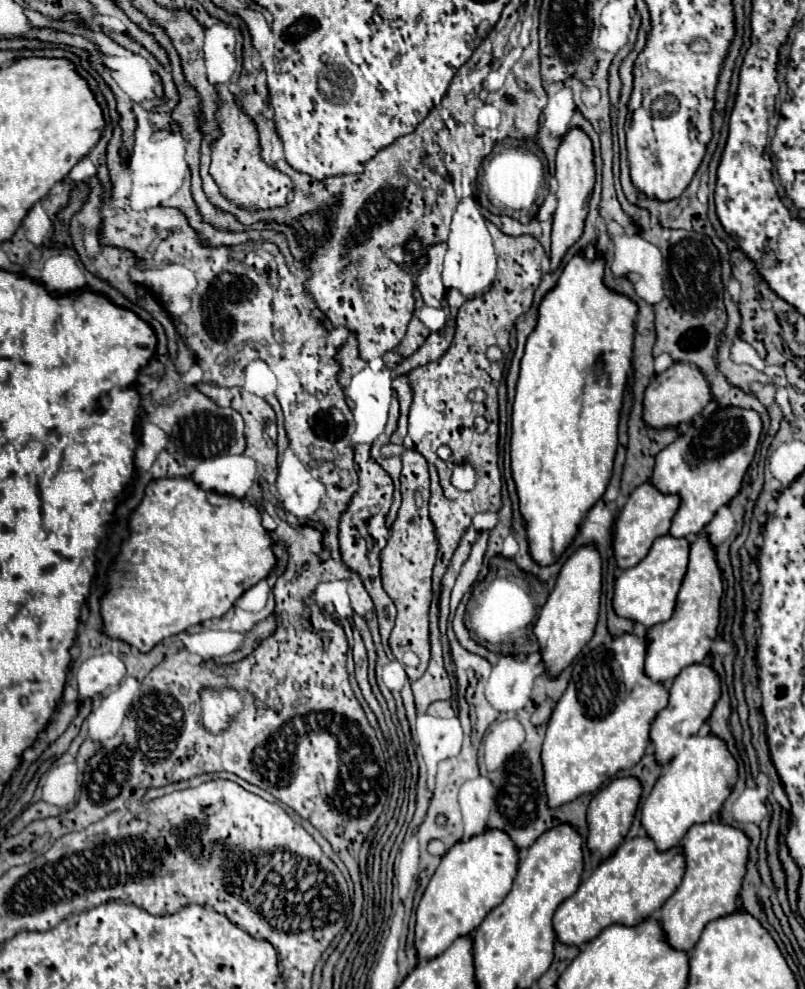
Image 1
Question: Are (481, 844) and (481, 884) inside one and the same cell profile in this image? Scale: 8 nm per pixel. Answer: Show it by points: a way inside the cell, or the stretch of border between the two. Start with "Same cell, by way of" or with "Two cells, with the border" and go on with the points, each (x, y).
Same cell, by way of (484, 876)

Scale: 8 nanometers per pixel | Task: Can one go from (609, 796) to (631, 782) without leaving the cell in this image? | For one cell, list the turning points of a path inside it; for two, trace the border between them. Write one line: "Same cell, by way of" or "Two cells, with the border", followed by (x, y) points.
Same cell, by way of (618, 788)

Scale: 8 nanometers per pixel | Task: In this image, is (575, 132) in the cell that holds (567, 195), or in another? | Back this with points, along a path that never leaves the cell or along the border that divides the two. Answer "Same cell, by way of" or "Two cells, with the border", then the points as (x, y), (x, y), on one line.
Same cell, by way of (574, 165)

